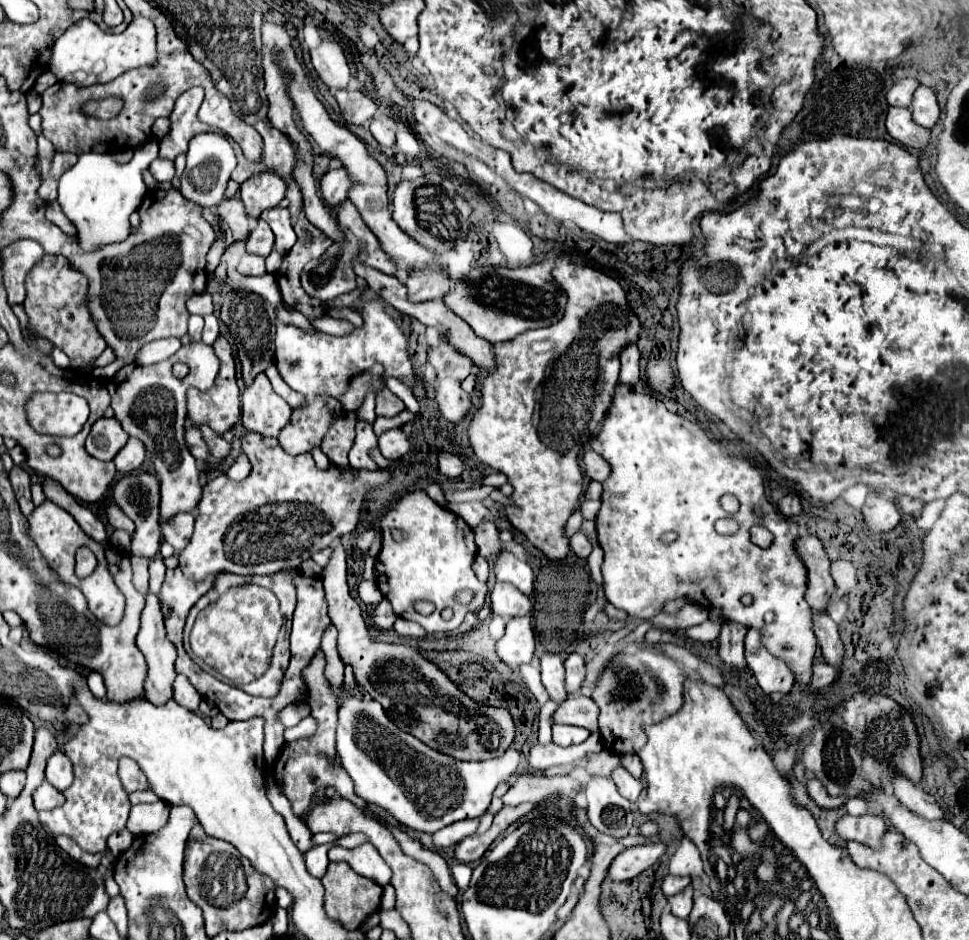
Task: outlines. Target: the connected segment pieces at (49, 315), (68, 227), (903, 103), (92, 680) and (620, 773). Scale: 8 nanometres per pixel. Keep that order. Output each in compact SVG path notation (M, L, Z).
M43 255L25 279L25 313L29 317L27 329L35 331L41 337L47 337L55 347L59 347L71 361L69 367L77 369L81 363L99 357L105 351L105 341L93 327L91 315L85 305L87 297L87 279L69 269L69 261L59 255Z
M57 201L49 203L49 207L47 207L47 219L49 219L51 223L55 223L63 233L67 233L67 235L77 235L75 225L63 215L63 211L61 211L61 207L59 207Z
M901 79L897 81L891 91L887 93L887 103L893 107L909 107L915 89L919 87L919 81L915 79Z
M89 673L87 681L89 681L91 693L93 693L97 699L105 699L105 685L103 685L101 675L99 675L99 673Z
M621 765L613 769L611 777L613 777L613 781L615 781L615 785L617 785L619 793L621 793L623 797L627 797L631 803L635 803L635 799L639 797L641 789L643 789L641 781L639 781L639 779L635 779L631 773L627 773L627 769L623 769Z

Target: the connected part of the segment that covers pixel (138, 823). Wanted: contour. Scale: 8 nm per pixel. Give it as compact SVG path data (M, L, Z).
M157 801L151 805L133 805L127 821L127 829L133 835L149 835L159 831L169 817L169 803Z

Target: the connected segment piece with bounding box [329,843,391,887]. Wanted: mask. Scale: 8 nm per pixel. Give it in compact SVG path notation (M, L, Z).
M364 843L355 849L343 849L335 845L329 849L329 861L347 861L353 867L353 871L373 879L381 887L385 887L391 881L389 865L383 863L379 851L370 843Z

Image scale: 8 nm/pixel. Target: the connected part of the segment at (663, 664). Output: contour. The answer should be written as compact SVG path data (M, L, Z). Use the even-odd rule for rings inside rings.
M639 647L635 655L613 657L607 663L605 671L601 673L601 681L591 695L591 699L601 709L599 731L603 735L605 745L621 755L639 751L645 745L645 733L641 727L661 721L663 717L675 713L683 705L681 685L683 685L685 677L687 677L687 673L677 661L665 657L661 651L655 651L655 649ZM653 677L663 681L663 685L665 685L663 695L657 695L659 689L657 689Z

